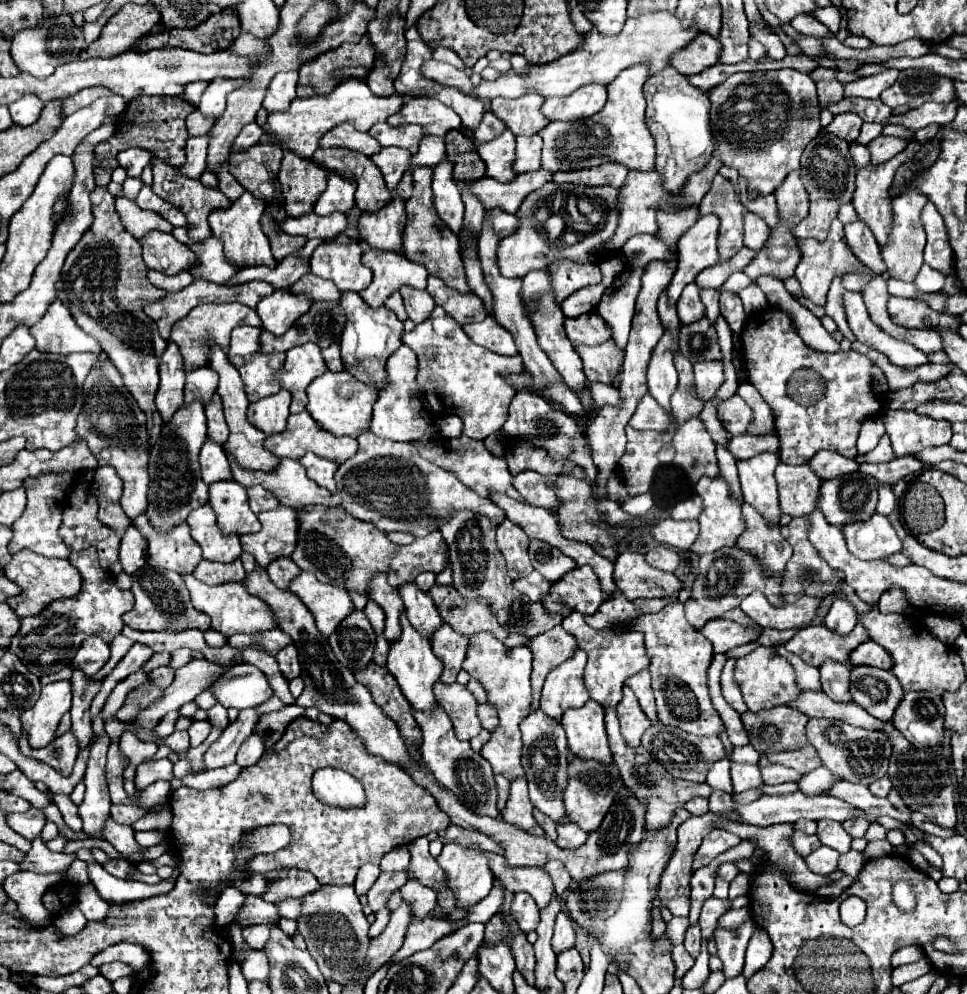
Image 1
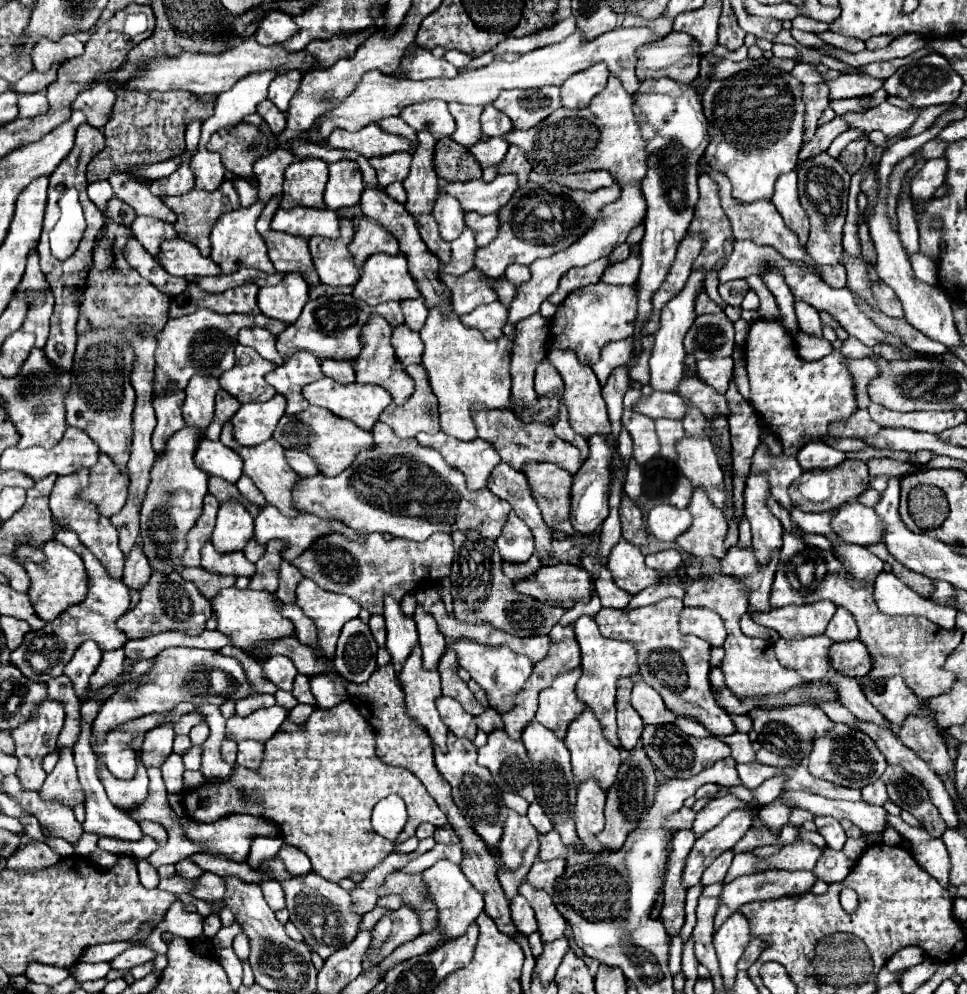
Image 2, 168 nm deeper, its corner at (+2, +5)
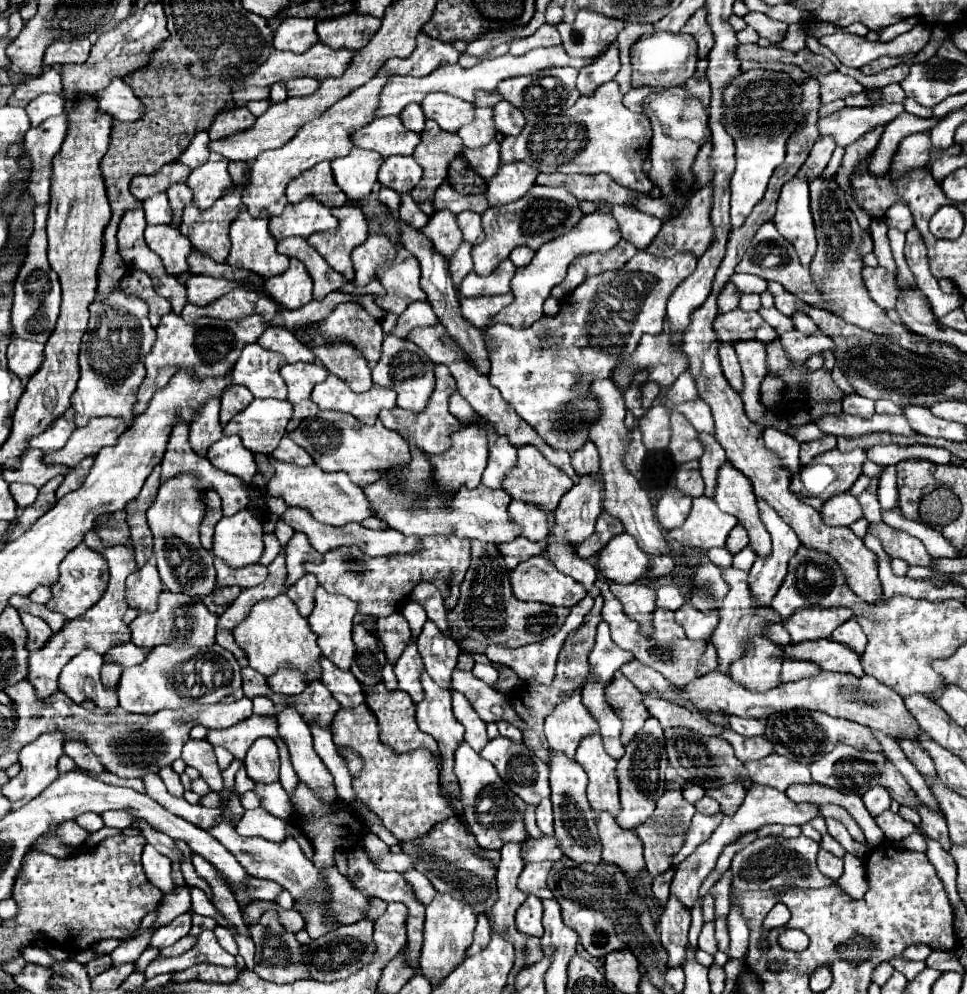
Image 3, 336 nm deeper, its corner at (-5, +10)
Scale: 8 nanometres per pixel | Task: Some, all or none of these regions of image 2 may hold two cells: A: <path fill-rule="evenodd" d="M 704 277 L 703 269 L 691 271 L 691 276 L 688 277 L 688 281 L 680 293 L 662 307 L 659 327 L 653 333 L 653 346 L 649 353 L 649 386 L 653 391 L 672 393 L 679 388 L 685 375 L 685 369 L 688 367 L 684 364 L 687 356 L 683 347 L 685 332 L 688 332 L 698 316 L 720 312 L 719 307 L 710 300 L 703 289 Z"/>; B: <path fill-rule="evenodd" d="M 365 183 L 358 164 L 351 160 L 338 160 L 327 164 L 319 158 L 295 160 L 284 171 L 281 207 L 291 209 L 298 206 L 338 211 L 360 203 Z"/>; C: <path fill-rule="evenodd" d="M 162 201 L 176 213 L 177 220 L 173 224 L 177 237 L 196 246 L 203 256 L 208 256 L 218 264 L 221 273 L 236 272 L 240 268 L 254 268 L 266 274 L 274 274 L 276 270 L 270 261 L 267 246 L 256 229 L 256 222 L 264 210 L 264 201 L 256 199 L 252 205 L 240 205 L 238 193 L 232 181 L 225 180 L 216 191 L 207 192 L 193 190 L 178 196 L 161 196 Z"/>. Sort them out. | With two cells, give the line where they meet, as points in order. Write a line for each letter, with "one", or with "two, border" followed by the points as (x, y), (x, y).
A: two, border (703, 289), (695, 295), (692, 305), (697, 316)
B: two, border (329, 165), (328, 178), (322, 195), (325, 207)
C: two, border (241, 205), (229, 211), (224, 211), (212, 223), (209, 232), (209, 257)

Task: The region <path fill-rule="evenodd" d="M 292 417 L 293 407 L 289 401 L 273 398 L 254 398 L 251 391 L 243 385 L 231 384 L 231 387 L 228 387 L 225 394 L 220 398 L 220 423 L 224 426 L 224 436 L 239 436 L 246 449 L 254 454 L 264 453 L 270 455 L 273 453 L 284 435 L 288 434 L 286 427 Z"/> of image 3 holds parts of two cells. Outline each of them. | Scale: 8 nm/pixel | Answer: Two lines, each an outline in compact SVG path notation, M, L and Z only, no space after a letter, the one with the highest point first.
M231 384L231 387L228 387L220 398L220 423L222 426L231 421L237 413L245 410L253 399L254 396L247 387Z
M254 398L245 410L240 411L224 425L224 436L239 436L248 451L254 454L270 455L278 447L279 442L288 434L286 427L293 417L293 407L287 400Z

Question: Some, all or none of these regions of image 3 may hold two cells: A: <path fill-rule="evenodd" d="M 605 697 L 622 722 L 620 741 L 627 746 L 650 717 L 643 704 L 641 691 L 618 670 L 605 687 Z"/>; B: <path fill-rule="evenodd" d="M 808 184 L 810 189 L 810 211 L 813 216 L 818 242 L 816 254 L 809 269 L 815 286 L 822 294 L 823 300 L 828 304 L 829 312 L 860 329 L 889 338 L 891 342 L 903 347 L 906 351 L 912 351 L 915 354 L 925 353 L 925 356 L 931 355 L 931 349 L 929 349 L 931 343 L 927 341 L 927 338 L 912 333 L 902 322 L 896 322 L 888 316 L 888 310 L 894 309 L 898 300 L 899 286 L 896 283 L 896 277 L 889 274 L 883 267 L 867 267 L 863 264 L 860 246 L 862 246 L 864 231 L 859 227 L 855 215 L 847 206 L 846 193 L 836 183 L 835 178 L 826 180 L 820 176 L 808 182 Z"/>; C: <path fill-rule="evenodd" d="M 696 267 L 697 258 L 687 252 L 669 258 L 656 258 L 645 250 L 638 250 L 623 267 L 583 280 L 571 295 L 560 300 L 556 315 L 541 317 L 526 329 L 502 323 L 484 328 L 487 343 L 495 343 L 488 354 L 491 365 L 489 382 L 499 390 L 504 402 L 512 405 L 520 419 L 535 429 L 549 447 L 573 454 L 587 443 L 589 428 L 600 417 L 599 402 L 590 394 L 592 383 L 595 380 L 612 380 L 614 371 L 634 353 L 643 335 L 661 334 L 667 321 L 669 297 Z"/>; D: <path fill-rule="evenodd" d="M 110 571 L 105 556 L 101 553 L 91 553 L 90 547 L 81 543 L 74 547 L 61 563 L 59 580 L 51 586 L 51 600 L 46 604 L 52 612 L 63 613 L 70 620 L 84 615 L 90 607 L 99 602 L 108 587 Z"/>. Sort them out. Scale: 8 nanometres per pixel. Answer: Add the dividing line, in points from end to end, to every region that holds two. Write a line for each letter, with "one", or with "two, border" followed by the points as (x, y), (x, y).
A: one
B: two, border (864, 265), (861, 268), (861, 278), (868, 295), (887, 312)
C: one
D: one

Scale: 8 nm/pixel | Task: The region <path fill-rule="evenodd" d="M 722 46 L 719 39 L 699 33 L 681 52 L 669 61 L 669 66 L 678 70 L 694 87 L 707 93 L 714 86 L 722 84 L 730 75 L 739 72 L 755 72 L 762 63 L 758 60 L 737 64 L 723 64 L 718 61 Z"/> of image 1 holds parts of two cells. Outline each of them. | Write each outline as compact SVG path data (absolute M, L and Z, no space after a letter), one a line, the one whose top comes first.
M699 33L687 47L673 55L669 66L674 67L678 73L688 78L719 63L721 49L719 39L707 33Z
M758 60L741 62L737 64L723 64L716 63L712 67L708 67L698 73L697 75L691 75L688 77L688 82L694 87L701 89L703 93L707 93L710 89L713 89L714 86L722 84L730 75L739 72L755 72L759 70L762 63Z

